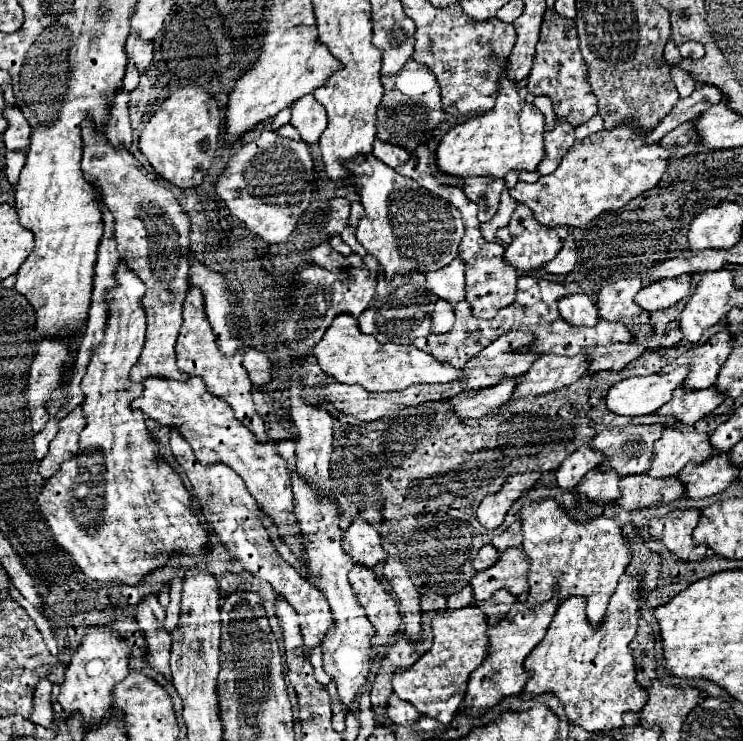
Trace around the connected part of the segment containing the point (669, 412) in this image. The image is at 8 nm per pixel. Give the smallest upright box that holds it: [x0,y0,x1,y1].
[656,386,726,424]

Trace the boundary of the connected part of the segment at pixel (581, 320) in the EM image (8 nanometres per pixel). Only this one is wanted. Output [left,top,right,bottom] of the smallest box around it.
[558,294,598,326]

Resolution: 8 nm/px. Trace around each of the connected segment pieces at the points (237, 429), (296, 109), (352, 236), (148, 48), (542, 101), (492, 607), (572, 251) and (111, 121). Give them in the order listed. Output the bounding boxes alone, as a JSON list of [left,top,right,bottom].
[[132,376,306,558],[290,94,326,144],[340,226,366,258],[126,32,154,72],[533,96,555,130],[476,590,516,626],[542,236,576,274],[106,86,132,148]]

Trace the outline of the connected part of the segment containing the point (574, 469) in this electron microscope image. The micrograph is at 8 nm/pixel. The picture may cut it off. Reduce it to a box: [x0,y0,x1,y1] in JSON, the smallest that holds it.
[556,446,602,490]

